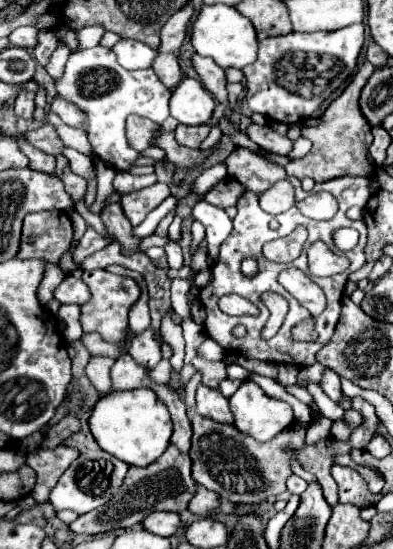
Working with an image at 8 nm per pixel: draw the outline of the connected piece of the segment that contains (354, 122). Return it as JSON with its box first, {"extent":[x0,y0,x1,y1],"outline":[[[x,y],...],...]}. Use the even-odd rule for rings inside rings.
{"extent":[287,62,375,182],"outline":[[[365,62],[359,72],[355,74],[355,80],[347,86],[347,90],[331,102],[331,106],[323,114],[323,122],[319,126],[303,126],[301,134],[313,140],[313,148],[309,150],[307,156],[301,160],[291,160],[287,164],[287,174],[295,178],[315,178],[315,182],[325,182],[329,178],[339,178],[345,174],[353,176],[367,176],[371,178],[375,174],[375,162],[369,160],[367,154],[367,144],[371,142],[371,126],[361,118],[359,106],[357,106],[357,96],[361,92],[361,86],[365,86],[369,74],[375,72],[375,66]],[[367,140],[367,142],[365,142]]]}

